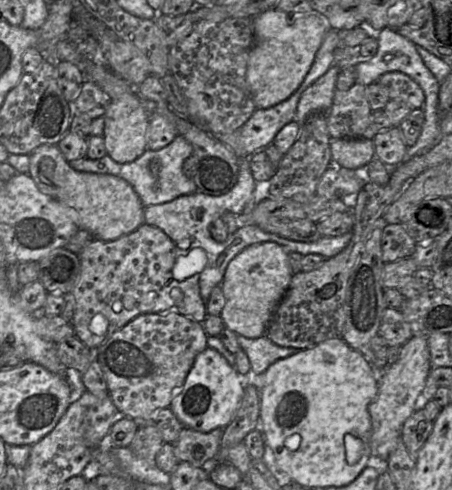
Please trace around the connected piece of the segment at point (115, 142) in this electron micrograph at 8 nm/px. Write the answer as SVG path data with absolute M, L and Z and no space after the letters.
M136 94L111 99L103 117L105 148L115 162L133 162L144 153L150 115Z

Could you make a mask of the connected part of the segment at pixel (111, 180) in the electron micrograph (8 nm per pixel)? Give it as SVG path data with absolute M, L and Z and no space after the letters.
M41 145L29 157L28 174L40 191L75 210L80 229L86 229L92 237L113 241L145 224L145 206L126 180L110 174L73 169L57 145Z

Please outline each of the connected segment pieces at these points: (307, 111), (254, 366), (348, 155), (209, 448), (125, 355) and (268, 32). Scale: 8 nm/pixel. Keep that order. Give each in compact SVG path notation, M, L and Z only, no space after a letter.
M332 66L303 91L297 104L294 121L302 125L312 114L328 112L333 102L339 72L339 68Z
M238 335L237 339L240 348L249 358L251 370L255 373L263 373L275 361L293 355L301 350L276 345L266 335L258 338L247 338Z
M330 139L332 163L347 169L366 167L376 156L373 139Z
M184 427L176 441L170 442L174 445L175 455L179 461L192 463L210 472L214 465L214 457L217 456L220 448L224 428L215 428L209 432L200 432L192 428Z
M150 313L138 315L92 350L103 370L114 405L124 416L142 419L170 407L196 356L208 347L207 338L203 324L184 315Z
M273 7L254 17L253 28L254 43L248 57L246 83L256 109L266 109L286 100L297 90L331 27L315 10L289 14Z

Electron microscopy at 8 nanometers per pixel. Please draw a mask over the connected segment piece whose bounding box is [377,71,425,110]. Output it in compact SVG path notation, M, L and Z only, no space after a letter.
M399 71L387 72L382 74L377 82L386 89L389 99L401 100L412 110L423 108L425 93L408 75Z

